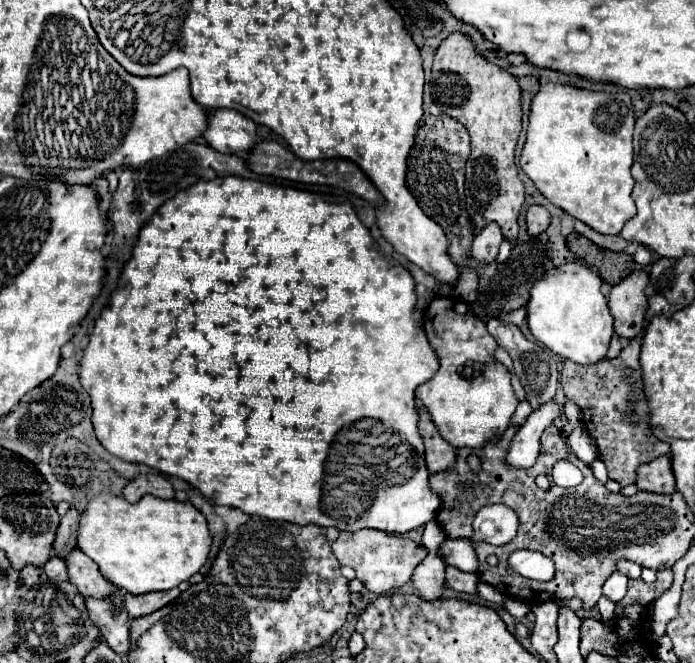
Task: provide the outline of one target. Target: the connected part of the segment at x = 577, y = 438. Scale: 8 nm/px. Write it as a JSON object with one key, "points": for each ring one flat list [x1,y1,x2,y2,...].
{"points":[[576,426,566,436,566,446,586,464,592,464,596,460,596,444,592,442,592,436,584,430,584,426]]}

